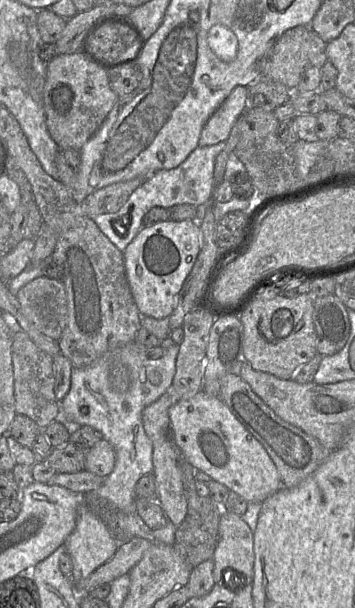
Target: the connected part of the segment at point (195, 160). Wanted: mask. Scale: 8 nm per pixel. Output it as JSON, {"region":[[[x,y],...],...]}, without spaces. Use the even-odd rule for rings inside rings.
{"region":[[[226,141],[210,146],[198,146],[176,168],[162,169],[146,177],[144,183],[131,193],[125,204],[117,212],[100,214],[93,217],[92,220],[100,231],[110,240],[110,242],[123,252],[135,238],[139,230],[143,227],[142,218],[151,208],[164,207],[168,209],[178,204],[191,204],[193,206],[199,206],[213,198],[215,159],[217,155],[225,149],[225,146]],[[113,224],[114,227],[117,227],[117,225],[123,225],[124,232],[122,234],[118,232],[117,235],[117,230],[115,229],[114,231]]]}

